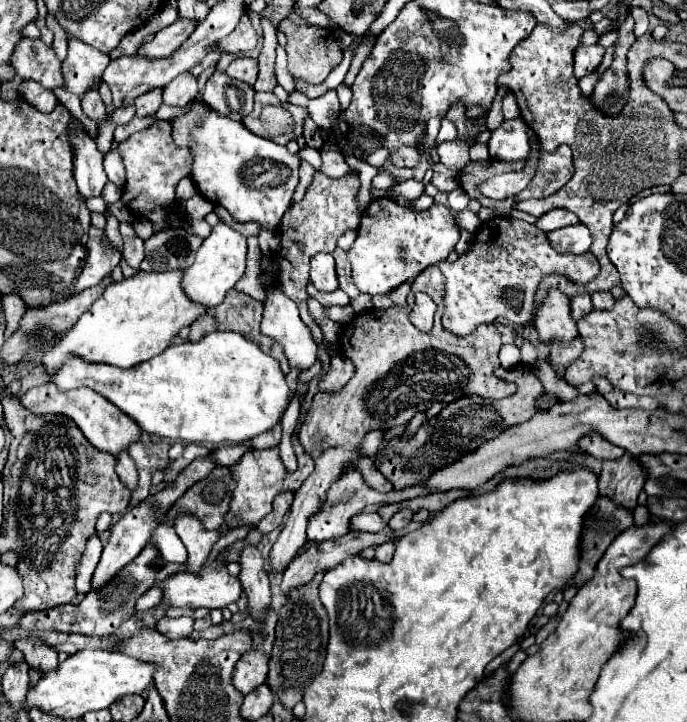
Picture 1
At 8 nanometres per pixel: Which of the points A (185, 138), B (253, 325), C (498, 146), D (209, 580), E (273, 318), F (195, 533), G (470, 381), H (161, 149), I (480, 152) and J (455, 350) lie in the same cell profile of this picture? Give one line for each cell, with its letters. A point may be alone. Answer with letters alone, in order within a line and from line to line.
A
B
C
D
E
F
G J
H
I

